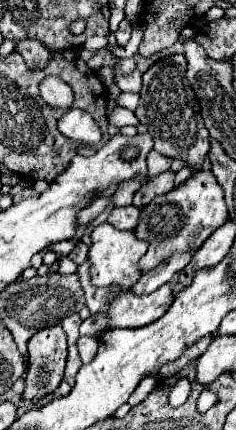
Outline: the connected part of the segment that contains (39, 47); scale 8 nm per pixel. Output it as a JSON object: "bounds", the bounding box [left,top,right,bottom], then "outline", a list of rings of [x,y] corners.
{"bounds":[16,39,52,69],"outline":[[[32,39],[16,41],[16,51],[24,57],[24,61],[30,67],[36,67],[36,69],[42,69],[48,63],[48,59],[52,57],[52,53],[46,49],[46,45],[42,45],[40,41],[32,41]]]}

